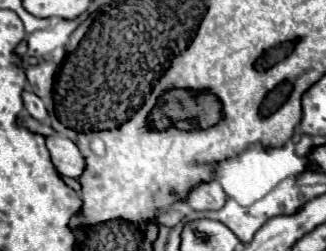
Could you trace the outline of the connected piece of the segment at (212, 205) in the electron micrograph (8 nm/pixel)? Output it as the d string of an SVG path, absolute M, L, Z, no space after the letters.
M211 180L191 188L185 198L185 204L191 206L193 210L219 210L223 208L225 200L227 200L227 194L219 186L219 182Z

